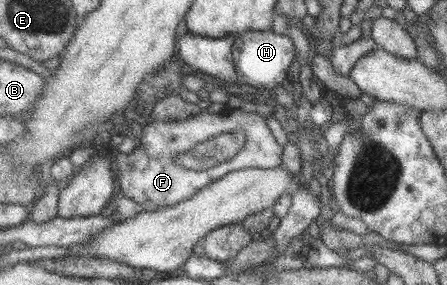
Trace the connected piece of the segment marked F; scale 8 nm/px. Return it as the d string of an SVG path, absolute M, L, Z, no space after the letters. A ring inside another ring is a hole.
M205 96L196 107L184 106L184 110L188 115L183 118L176 116L175 121L164 122L158 118L150 120L139 133L140 147L131 153L122 153L118 158L122 166L118 168L117 176L120 194L140 203L145 211L153 212L192 199L198 192L223 179L230 172L250 168L274 169L283 164L284 147L276 142L276 136L266 124L265 109L254 112L232 109L226 104L212 102ZM234 130L245 132L246 144L232 160L200 171L186 169L178 164L178 153L190 151L198 143L208 142L214 136Z

